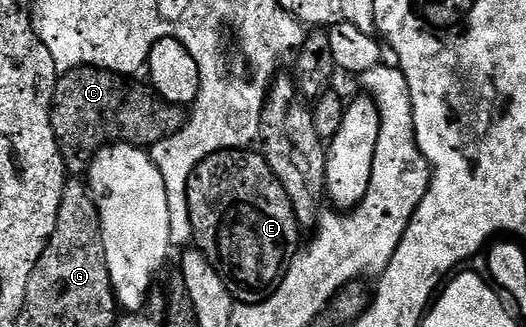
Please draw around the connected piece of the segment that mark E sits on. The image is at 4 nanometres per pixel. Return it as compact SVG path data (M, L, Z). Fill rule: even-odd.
M249 147L220 149L193 168L185 189L185 200L189 202L189 218L196 248L209 260L211 267L215 267L229 292L241 303L262 300L274 288L275 282L285 272L285 266L299 249L299 226L291 199L287 191L283 191L283 183L279 183L267 159L260 151Z

